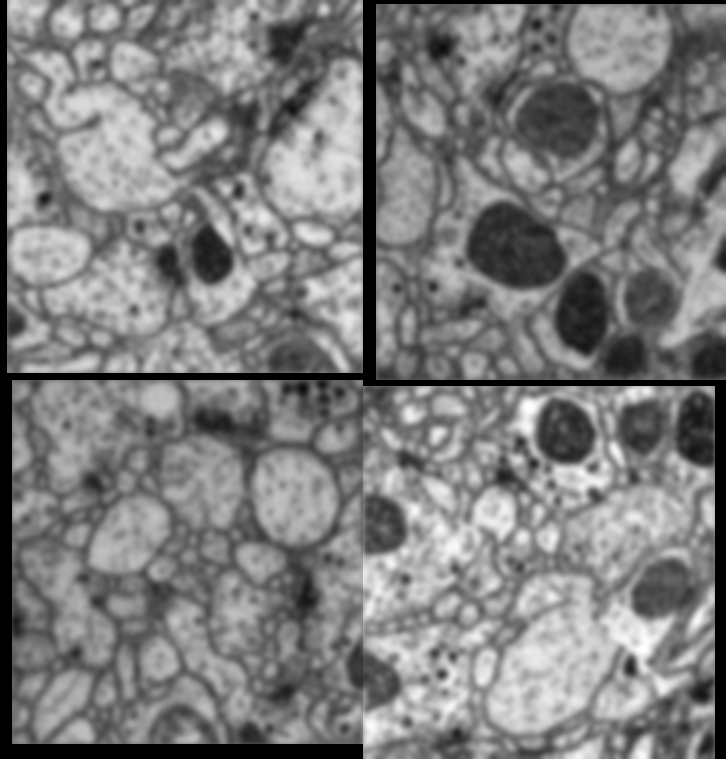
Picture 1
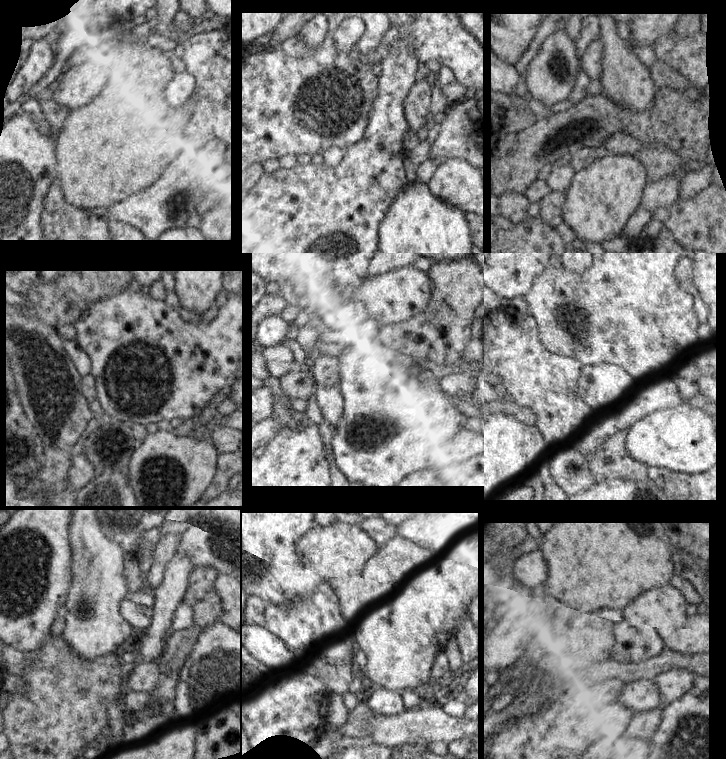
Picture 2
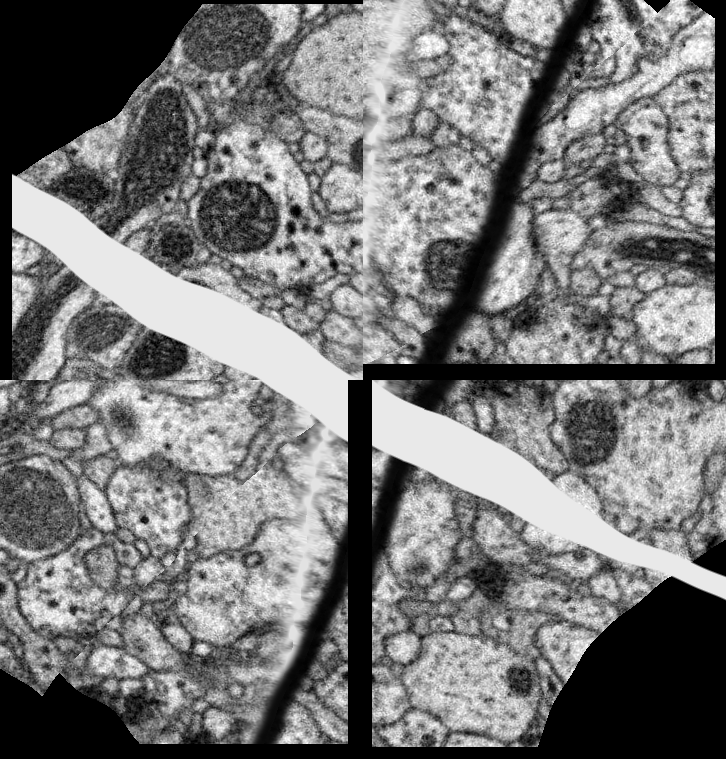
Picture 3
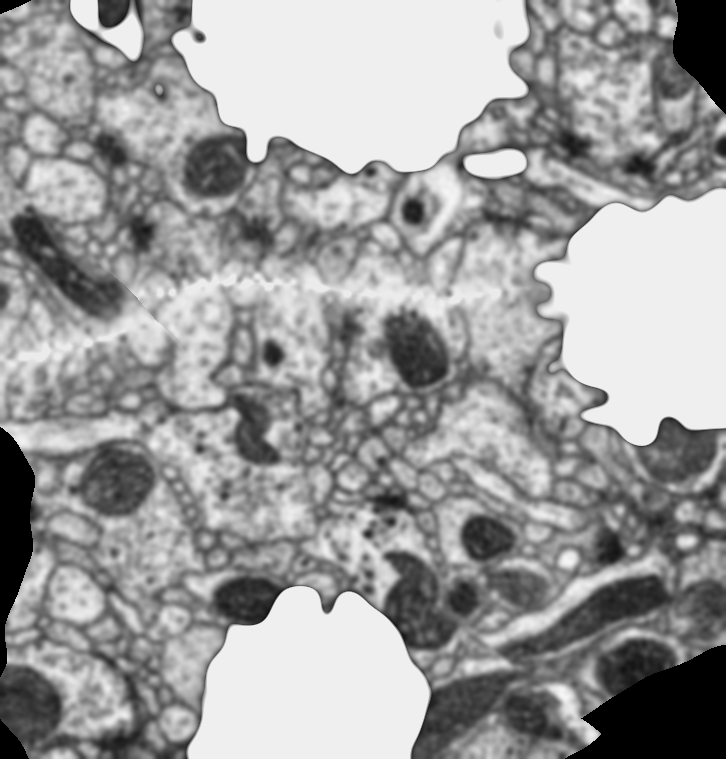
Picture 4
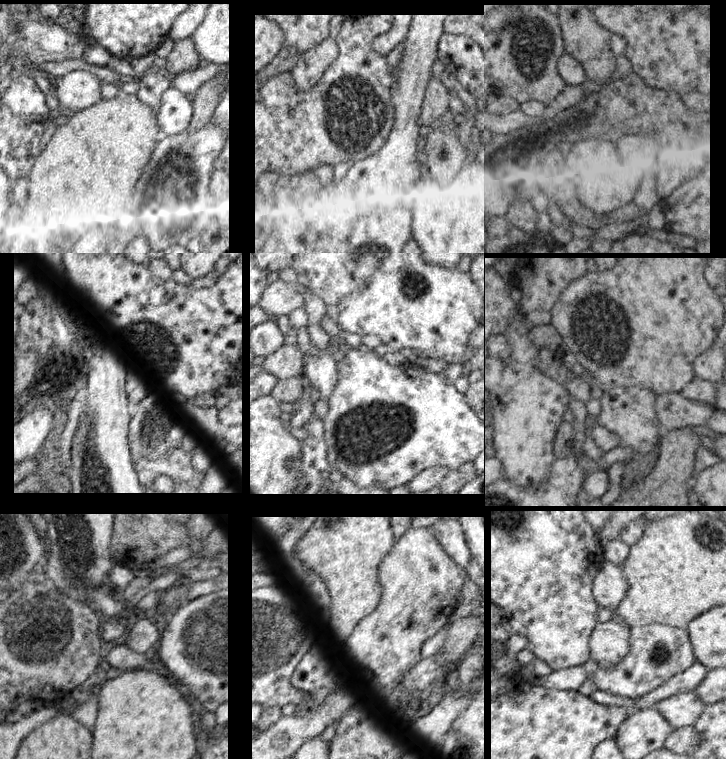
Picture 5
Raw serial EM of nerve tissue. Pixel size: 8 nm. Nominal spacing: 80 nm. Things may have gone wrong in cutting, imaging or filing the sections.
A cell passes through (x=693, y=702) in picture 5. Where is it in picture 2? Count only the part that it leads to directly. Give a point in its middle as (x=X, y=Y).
(x=643, y=696)

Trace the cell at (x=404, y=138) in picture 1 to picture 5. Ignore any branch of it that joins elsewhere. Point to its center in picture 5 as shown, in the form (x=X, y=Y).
(x=348, y=548)

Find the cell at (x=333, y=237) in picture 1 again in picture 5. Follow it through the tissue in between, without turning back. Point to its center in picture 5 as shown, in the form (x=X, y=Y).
(x=451, y=534)

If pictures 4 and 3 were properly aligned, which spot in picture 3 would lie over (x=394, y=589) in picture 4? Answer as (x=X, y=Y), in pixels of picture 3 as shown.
(x=277, y=224)

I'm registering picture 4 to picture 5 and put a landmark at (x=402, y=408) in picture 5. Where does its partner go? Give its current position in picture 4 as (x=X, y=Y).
(x=386, y=327)

